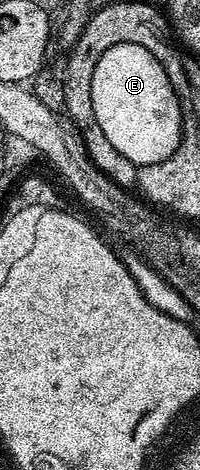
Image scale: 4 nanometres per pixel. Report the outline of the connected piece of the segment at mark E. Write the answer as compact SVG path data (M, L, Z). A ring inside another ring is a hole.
M114 44L92 73L92 110L104 138L137 166L164 162L182 137L182 107L164 74L164 66L135 44Z

